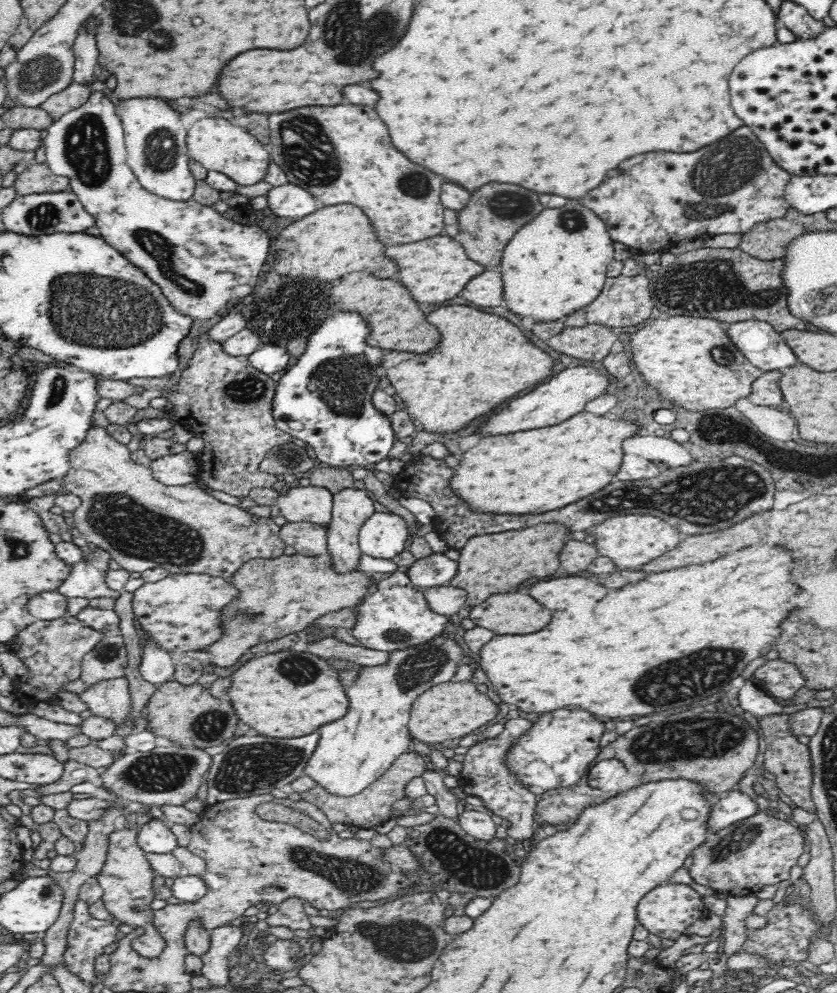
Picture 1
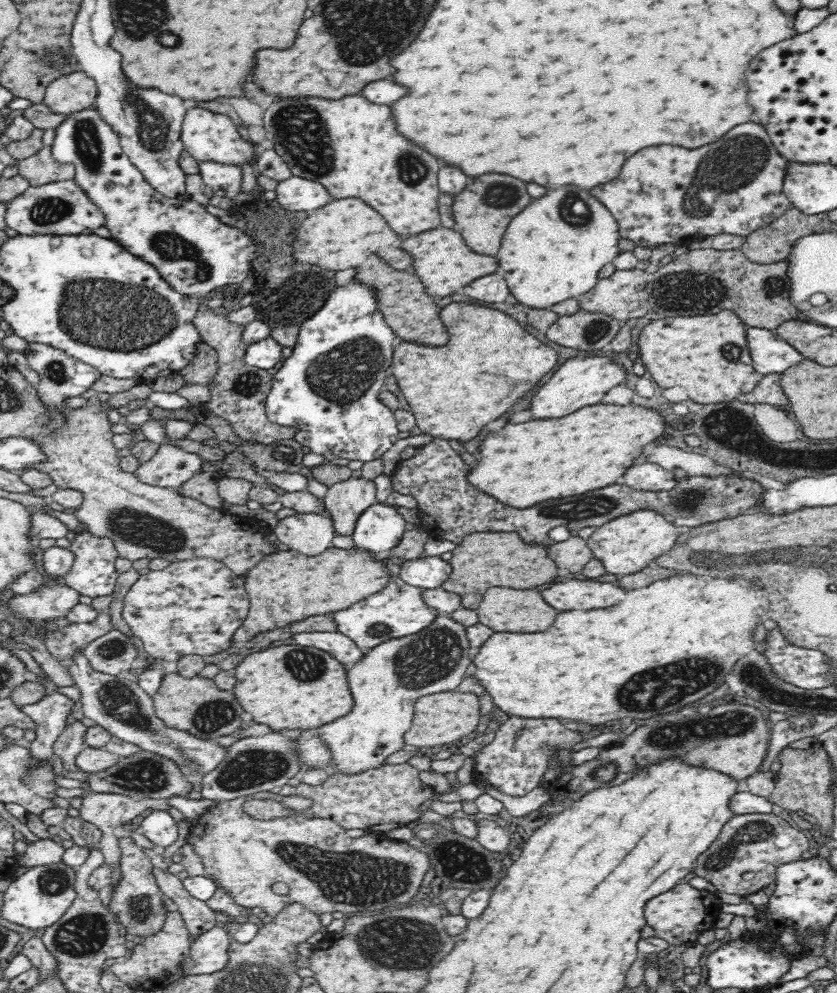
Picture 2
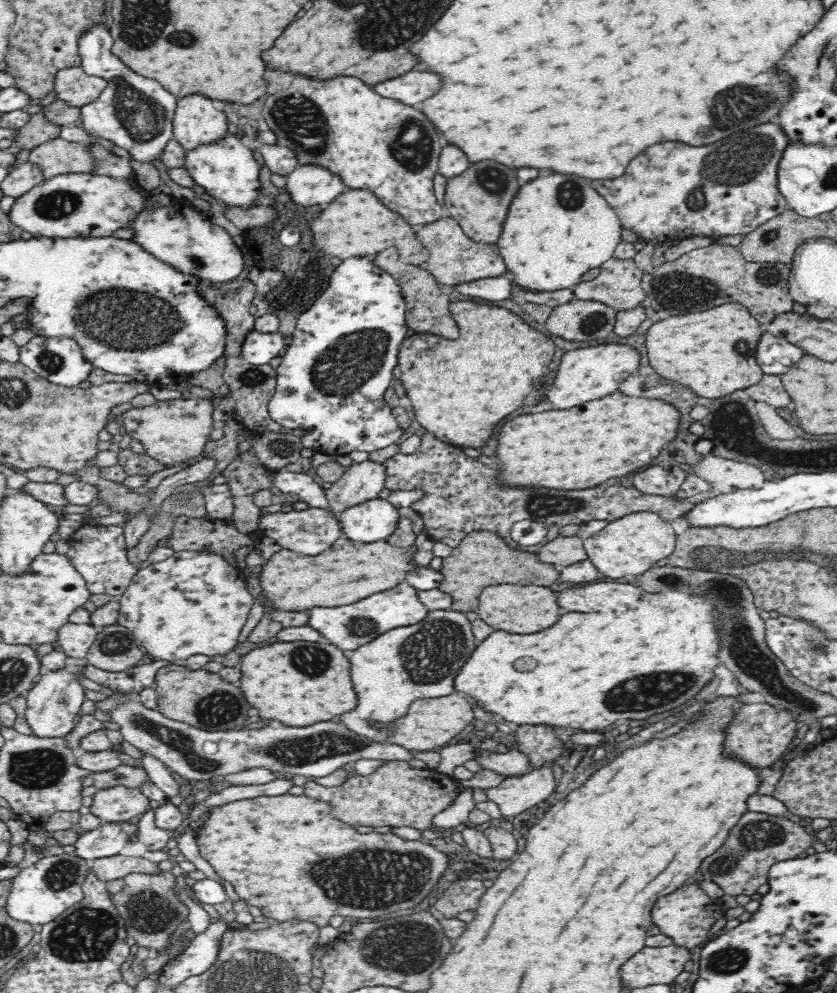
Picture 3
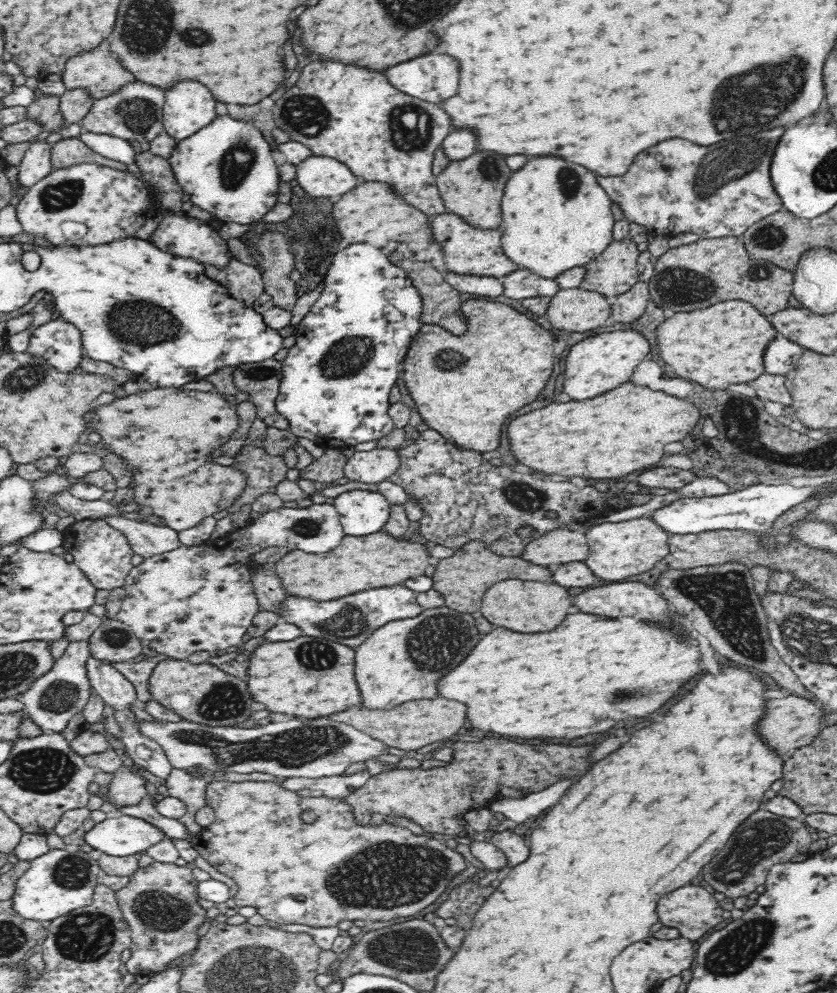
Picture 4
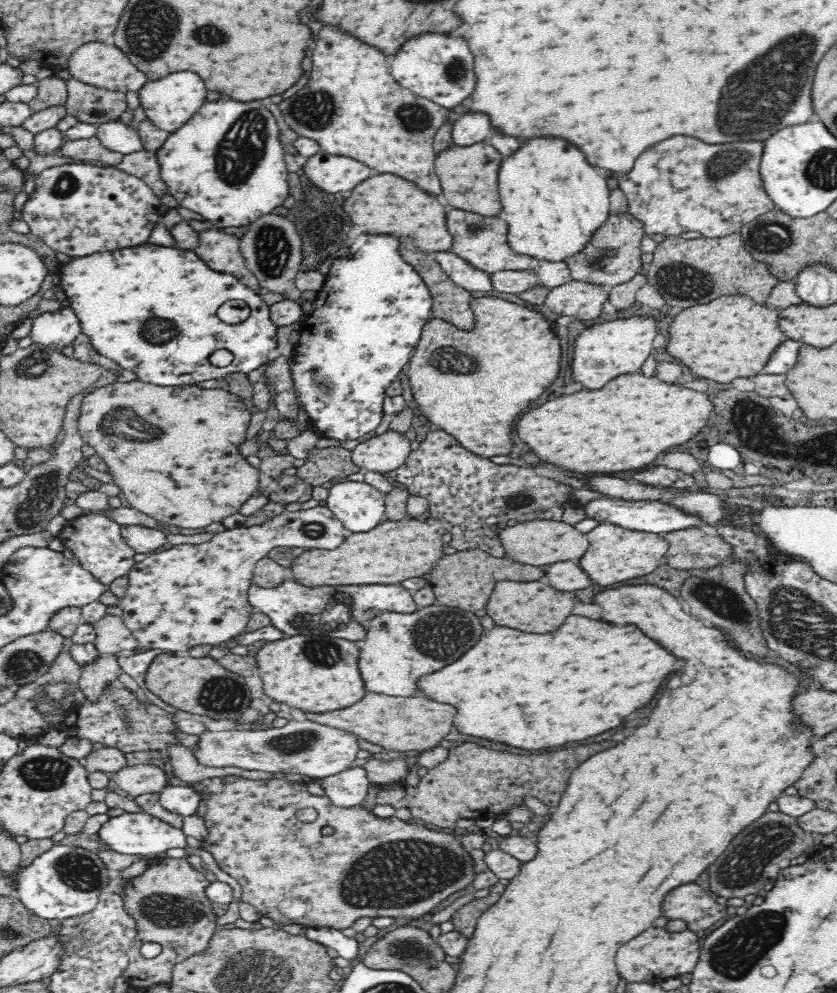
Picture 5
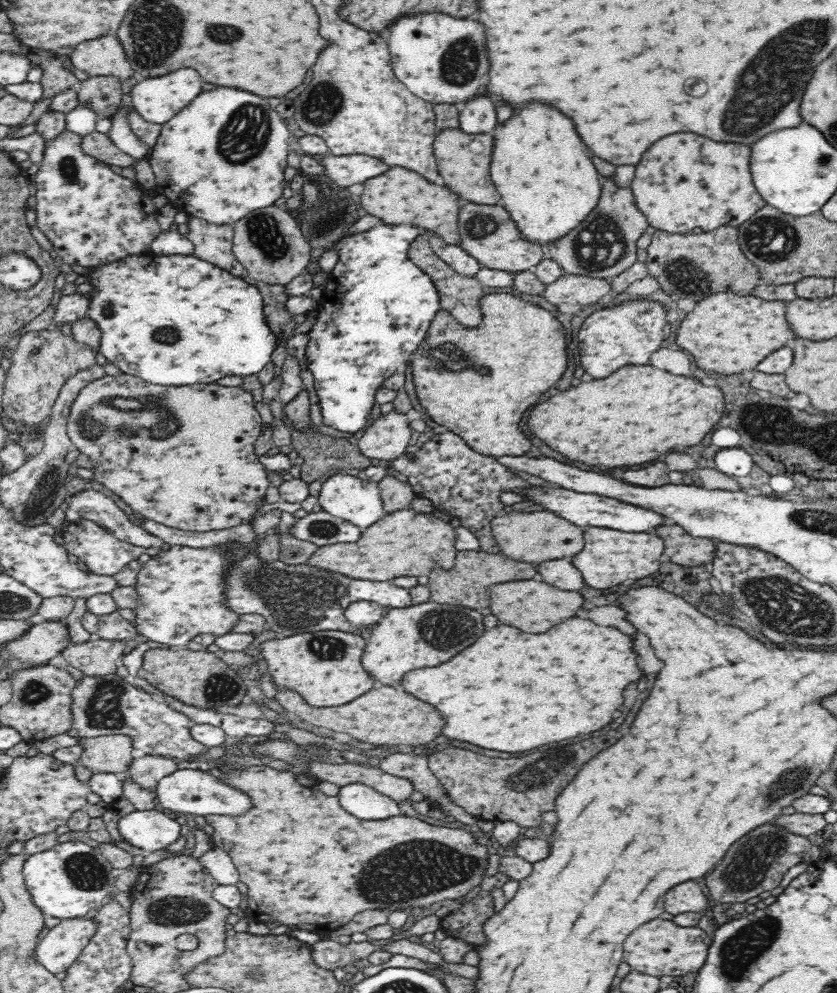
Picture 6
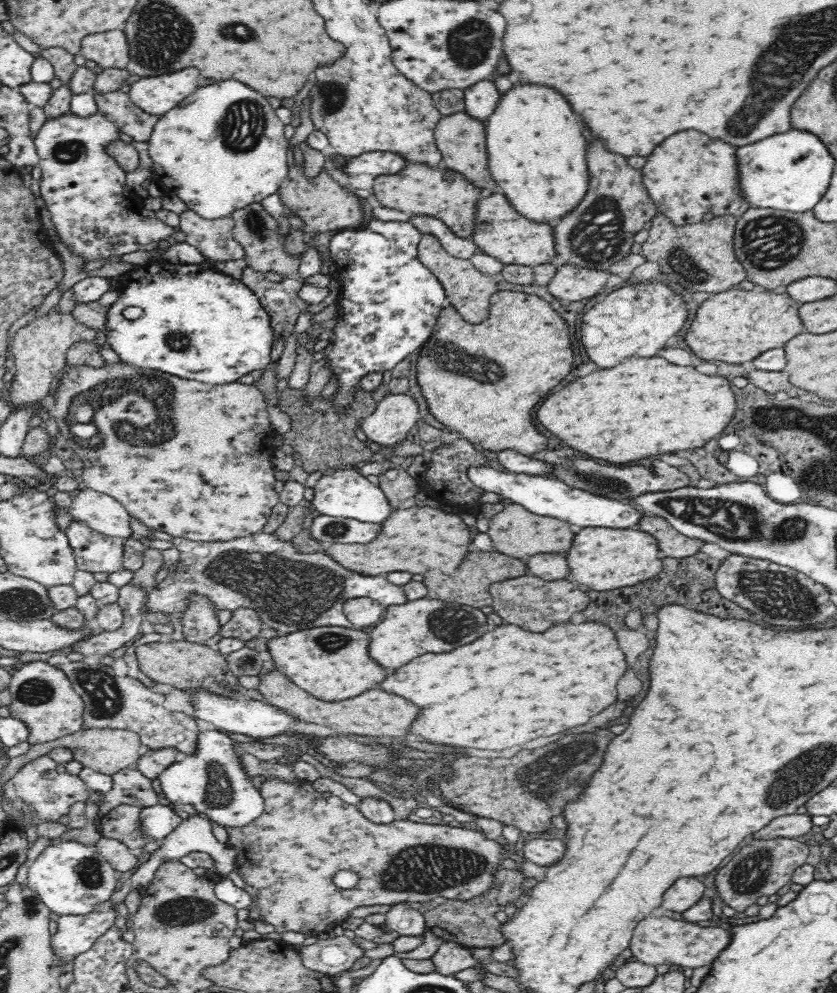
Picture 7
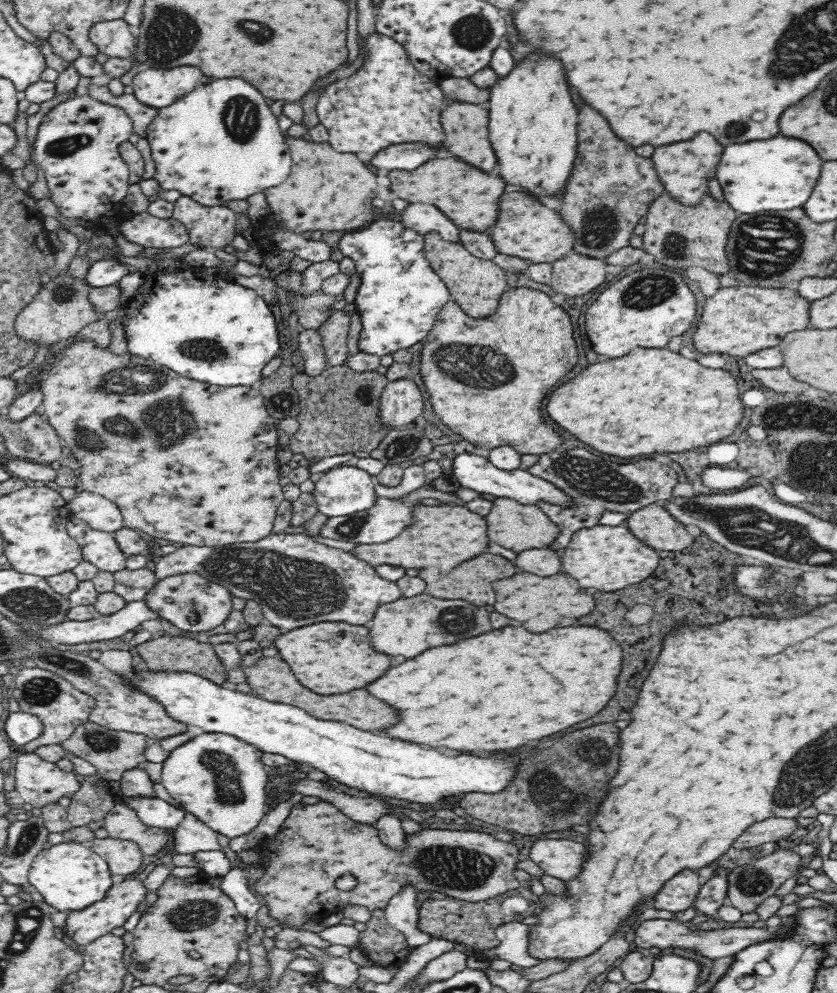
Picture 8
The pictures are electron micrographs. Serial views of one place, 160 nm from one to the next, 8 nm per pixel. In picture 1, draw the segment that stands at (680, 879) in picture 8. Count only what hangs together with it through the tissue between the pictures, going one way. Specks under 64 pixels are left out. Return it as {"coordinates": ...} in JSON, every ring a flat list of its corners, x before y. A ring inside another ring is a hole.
{"coordinates":[[667,884,661,885,638,903,636,909,637,922,645,927,651,934,655,934,663,939,665,944,675,942,680,936,684,935,684,931,692,926,696,920,710,916,711,913,702,902,700,894,696,890,692,890,691,886,686,884]]}

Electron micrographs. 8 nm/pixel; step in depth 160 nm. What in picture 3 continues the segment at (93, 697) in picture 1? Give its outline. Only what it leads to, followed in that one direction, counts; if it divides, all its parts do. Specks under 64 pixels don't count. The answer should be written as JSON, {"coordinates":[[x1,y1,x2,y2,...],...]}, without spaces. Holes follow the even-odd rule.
{"coordinates":[[69,622,58,628,57,641,62,650,69,657,70,662,84,666,87,663,87,655,95,636,102,627,94,627,90,623,78,624],[103,688,104,699,95,702,97,715,104,718,107,724,120,731,125,742,129,742,132,746,142,750,145,755,150,755,162,761,170,770,174,770,188,779,189,781,205,781,208,779,222,779,226,774,232,772,240,772,240,770,254,768,254,766,261,766,269,768,274,772,293,776,295,774,302,774,302,776,320,778,332,774,336,769,342,768,344,765,352,764,358,758,368,760,384,760,384,761,410,761,415,758,414,751,408,750,403,746,397,744,382,745,366,736,358,736,354,731,346,728,338,717,333,719,314,723,312,726,304,727,290,727,279,723,272,723,268,727,262,727,257,730,219,730,206,731,194,728,185,722,178,722,171,718,166,718,160,711,154,708,146,707,145,704,139,701,136,694,129,692,122,692,112,688]]}

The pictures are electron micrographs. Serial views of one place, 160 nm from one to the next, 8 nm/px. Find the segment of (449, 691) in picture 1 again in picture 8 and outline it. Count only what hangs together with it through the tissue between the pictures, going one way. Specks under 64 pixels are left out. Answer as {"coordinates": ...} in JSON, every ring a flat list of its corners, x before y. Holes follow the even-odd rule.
{"coordinates":[[279,655,274,658,262,657,258,660,258,664,247,667,245,674,247,682,251,686,251,694,254,697,301,708,317,719,346,723,365,731,390,728,390,726,400,722,400,714,392,706,388,706,386,702,370,696,368,690,354,690,354,692,348,692,348,694,333,694,330,696,312,692,298,682,298,679,292,674,290,665,287,665]]}

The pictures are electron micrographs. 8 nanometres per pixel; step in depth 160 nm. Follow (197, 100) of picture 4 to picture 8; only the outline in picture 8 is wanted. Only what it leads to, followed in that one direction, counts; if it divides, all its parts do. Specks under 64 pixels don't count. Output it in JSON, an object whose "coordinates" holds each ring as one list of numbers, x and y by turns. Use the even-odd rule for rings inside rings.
{"coordinates":[[196,66,170,70,147,68,133,79,133,95,146,106,161,109,174,104,198,86,212,82]]}

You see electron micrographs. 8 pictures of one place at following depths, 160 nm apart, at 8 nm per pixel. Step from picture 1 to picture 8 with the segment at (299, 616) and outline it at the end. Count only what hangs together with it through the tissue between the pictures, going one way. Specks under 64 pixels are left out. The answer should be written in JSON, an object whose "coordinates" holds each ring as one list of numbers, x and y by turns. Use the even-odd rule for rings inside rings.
{"coordinates":[[416,505,412,510,411,524,402,530,402,534,379,545,354,543,354,547,348,553,374,568,380,565,399,566,406,569,438,566,440,570,450,572,460,562,470,560,486,550,488,546,486,524,485,518,480,518,465,506]]}

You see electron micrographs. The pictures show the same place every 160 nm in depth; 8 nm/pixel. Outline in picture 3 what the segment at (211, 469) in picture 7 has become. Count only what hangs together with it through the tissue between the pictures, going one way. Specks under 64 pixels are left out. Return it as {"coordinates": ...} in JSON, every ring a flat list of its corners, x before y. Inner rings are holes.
{"coordinates":[[192,398,190,400,168,400,156,402,148,408,132,408,121,418,117,424,124,421,123,432,127,440,138,440,144,445,146,454,159,464,157,469,147,471,145,474,127,476,123,483,128,488,140,488,157,472,165,468,174,468,180,464,188,464,191,460,203,454,203,449,210,438,213,426,213,406,209,400]]}

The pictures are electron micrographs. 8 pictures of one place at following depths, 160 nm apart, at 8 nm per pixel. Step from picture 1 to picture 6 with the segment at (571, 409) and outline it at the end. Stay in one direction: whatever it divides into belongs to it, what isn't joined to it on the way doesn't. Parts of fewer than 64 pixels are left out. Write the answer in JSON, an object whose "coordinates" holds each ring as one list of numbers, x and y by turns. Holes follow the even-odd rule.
{"coordinates":[[635,299,620,305,610,305,587,317,578,332,580,362,592,378,606,378,622,366,648,365,650,355,663,346,666,310,658,301]]}

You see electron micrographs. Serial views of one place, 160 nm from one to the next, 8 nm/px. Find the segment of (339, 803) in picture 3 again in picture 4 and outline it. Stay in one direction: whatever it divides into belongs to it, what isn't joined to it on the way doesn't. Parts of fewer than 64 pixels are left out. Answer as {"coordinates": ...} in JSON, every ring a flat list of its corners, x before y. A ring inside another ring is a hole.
{"coordinates":[[495,735,492,738,481,739,479,742,456,741,452,743,450,747,454,754,448,767,400,768,396,764,379,761,384,767,379,774,371,776,360,788,352,790,348,796,338,799,350,806,352,813,354,813,354,821,362,826,370,825,373,814,381,814,382,816,404,817,412,820,426,832,459,837,461,827,457,824,454,816,468,812,470,808,482,808,486,804,492,803,496,799,496,794,499,794,498,784,516,790,525,788,533,793,544,790,564,778,576,780,588,770,588,759,586,758,590,752,590,745,575,747,576,754,556,754,558,745,541,744,540,746,542,748,538,748,538,745,518,744,516,740,504,740,504,738,498,738]]}

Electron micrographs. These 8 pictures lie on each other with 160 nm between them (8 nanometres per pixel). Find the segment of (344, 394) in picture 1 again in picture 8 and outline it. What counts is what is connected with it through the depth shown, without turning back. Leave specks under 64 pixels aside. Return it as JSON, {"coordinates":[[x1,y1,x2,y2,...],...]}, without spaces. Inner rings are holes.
{"coordinates":[[386,218,342,235,338,249,342,256,353,260,360,277,353,300,362,324,358,351,382,358,424,342,440,309,451,301,445,282,426,261,424,242,423,235,402,221]]}

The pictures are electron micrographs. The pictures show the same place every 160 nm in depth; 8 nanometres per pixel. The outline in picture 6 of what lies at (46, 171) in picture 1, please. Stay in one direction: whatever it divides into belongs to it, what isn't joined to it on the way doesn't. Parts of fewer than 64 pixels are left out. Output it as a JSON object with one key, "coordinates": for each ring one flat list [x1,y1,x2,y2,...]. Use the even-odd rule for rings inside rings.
{"coordinates":[[96,130,82,137,80,149,82,149,82,153,106,164,114,164,124,168,132,167,134,164,134,159,116,147,108,134]]}

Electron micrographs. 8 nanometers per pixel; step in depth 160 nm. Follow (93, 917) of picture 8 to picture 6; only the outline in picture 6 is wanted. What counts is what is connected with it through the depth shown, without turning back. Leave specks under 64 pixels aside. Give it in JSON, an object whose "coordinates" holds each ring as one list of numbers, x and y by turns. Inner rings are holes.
{"coordinates":[[64,919,34,946,32,959,50,973,61,976,74,964,95,931,93,920]]}

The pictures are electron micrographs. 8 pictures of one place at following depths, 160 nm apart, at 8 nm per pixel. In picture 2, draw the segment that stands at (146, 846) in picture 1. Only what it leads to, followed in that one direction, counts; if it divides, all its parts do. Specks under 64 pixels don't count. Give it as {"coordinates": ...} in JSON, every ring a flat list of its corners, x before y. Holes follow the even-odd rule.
{"coordinates":[[155,810,141,821,144,836,163,850,178,840,178,825,168,812]]}

